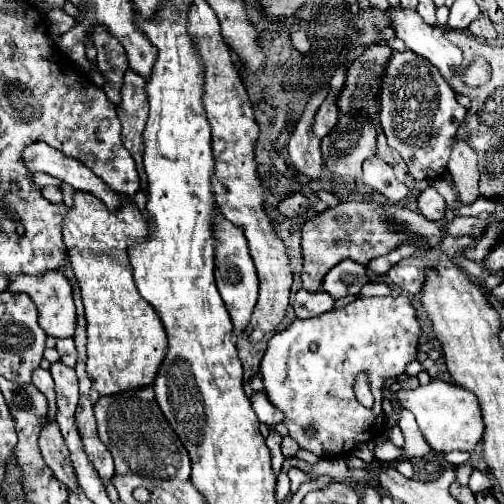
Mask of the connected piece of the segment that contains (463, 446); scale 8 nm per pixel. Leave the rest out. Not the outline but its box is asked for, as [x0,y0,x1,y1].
[398,379,484,453]

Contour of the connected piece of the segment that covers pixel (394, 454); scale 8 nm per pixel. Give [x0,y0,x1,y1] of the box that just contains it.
[374,441,402,461]

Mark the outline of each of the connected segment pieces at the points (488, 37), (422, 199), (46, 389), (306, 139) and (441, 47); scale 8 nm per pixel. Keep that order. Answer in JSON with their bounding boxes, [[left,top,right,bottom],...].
[[470,17,498,41],[418,187,446,221],[32,367,57,421],[288,85,328,181],[388,7,462,81]]

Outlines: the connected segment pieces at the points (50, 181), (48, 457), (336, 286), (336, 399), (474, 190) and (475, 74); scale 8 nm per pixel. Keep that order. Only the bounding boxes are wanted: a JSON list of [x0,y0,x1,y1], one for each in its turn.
[[32,172,61,188],[38,423,78,491],[324,259,368,299],[260,297,420,457],[448,139,478,205],[462,57,490,87]]

